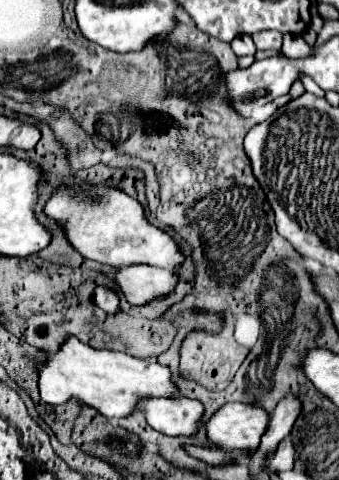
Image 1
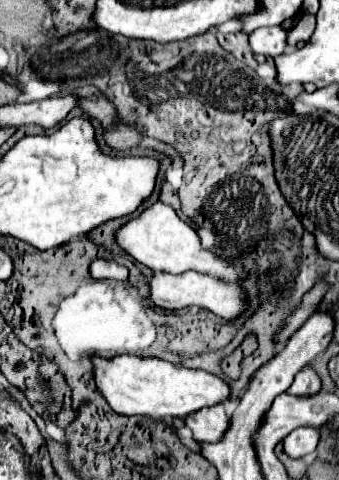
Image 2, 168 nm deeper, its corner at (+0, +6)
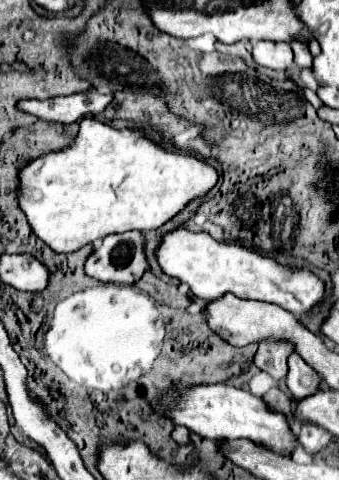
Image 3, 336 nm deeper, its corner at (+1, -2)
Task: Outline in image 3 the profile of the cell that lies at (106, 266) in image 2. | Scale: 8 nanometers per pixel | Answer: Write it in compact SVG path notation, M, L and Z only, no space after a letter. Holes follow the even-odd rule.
M144 232L106 236L86 260L86 274L100 282L136 284L148 270Z

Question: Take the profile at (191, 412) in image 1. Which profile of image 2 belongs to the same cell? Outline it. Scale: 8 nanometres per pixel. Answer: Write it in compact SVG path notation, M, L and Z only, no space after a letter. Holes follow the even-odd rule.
M223 404L201 408L201 412L193 412L193 416L185 416L183 420L185 426L193 432L193 440L197 442L217 442L229 426L229 416Z

